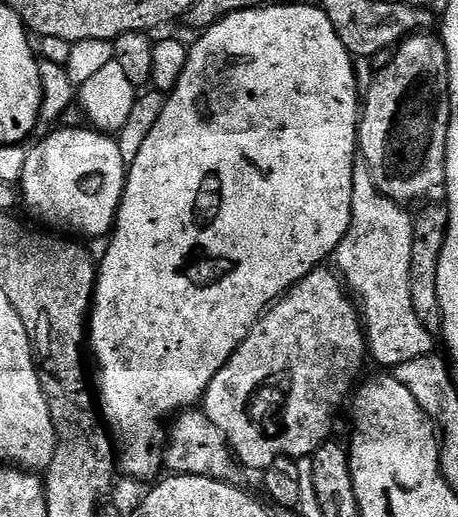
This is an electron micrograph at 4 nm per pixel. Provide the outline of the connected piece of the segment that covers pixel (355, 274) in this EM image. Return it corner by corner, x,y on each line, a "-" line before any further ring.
365,162
353,164
353,192
351,193
351,225
343,237
343,241
335,252
336,270
339,272
350,296
359,308
359,318
365,329
367,355
378,363
378,368
394,369
421,358
434,354
434,334
429,332
415,317
415,309
411,305
411,237
413,236
413,215
402,204
388,199
375,185
369,167

